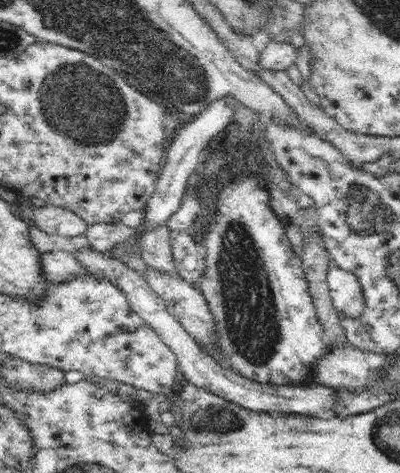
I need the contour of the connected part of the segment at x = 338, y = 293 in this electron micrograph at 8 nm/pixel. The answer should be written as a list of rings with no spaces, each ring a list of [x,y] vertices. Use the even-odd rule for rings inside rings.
[[[330,253],[327,260],[326,277],[334,308],[347,316],[359,317],[363,310],[363,295],[358,278],[353,271],[343,270]]]

